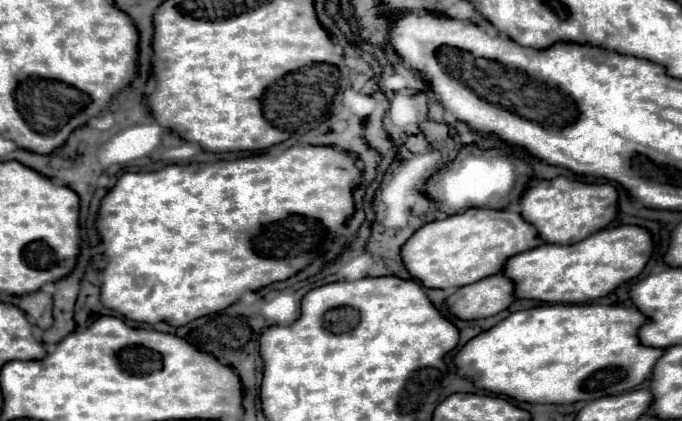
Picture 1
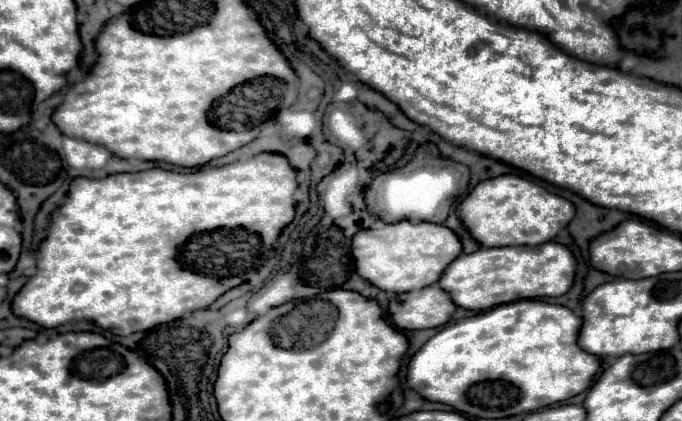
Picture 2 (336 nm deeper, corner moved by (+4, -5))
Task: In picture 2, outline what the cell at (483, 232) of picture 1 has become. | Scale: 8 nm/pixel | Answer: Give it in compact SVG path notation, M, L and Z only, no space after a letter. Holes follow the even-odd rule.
M377 220L367 230L359 230L353 238L351 238L351 256L355 260L355 272L375 284L377 288L385 290L385 292L409 292L415 288L425 288L431 286L439 280L439 276L443 274L443 270L461 254L461 240L459 236L449 230L447 226L441 224L431 224L431 222L397 222L396 224L386 224L382 220Z

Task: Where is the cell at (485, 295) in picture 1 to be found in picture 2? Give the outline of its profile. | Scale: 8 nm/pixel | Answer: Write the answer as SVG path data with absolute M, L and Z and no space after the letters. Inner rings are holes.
M437 284L393 294L389 298L387 312L399 330L421 330L443 326L455 312L455 304L449 294Z

